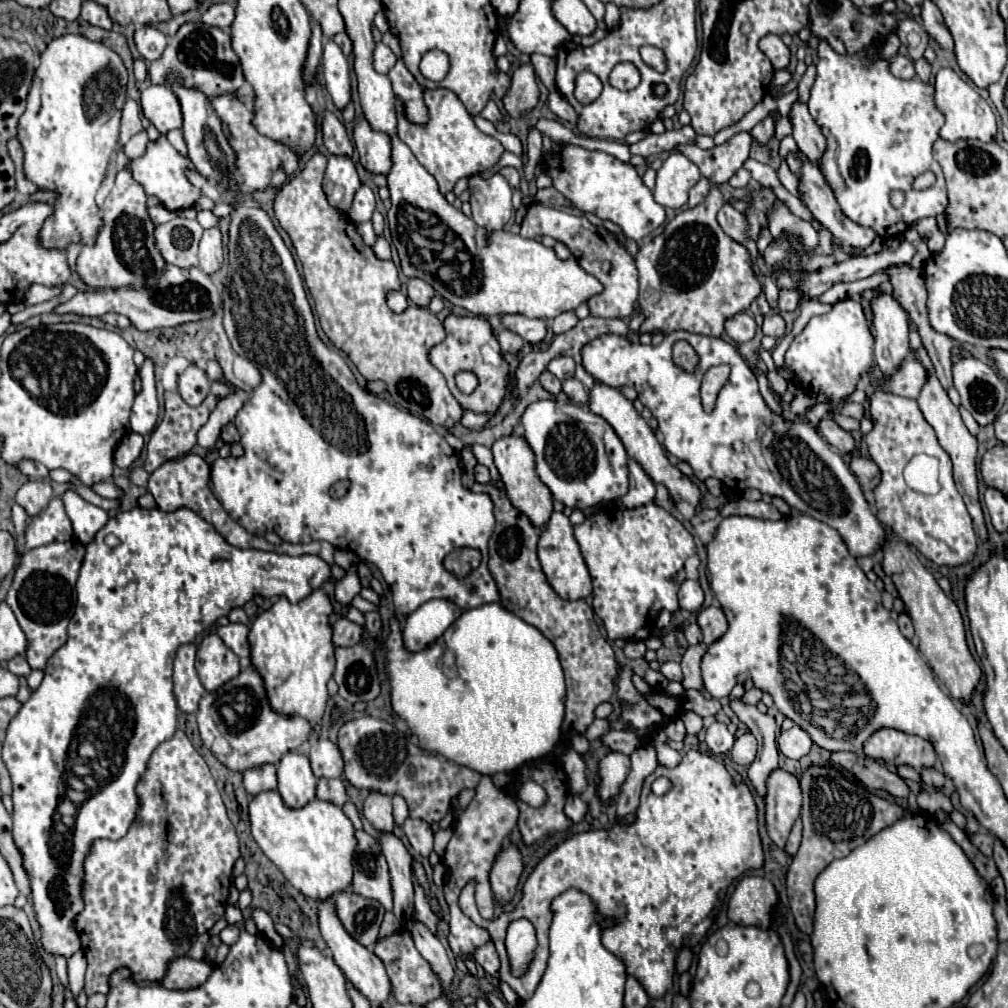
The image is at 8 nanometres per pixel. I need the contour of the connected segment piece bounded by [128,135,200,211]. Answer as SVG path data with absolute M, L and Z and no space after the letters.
M160 135L156 141L150 141L146 147L146 153L138 159L132 159L128 167L132 167L132 177L144 187L146 197L156 197L168 211L180 211L190 209L196 199L200 197L200 191L184 177L184 167L190 167L190 159L182 157L164 135Z

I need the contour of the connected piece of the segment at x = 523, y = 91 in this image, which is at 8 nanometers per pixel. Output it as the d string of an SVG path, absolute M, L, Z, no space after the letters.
M522 65L512 73L512 85L502 99L510 117L520 119L538 105L538 85L532 65Z

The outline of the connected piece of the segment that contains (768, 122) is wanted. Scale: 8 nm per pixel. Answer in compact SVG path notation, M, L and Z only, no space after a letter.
M768 115L766 119L762 119L750 133L752 133L752 137L756 139L756 141L760 141L762 145L766 145L768 143L768 139L774 135L774 117L772 115Z

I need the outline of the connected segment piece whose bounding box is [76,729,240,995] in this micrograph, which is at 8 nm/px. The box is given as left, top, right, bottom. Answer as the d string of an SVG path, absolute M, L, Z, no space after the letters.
M178 729L172 735L172 739L160 743L154 749L154 753L152 753L152 757L148 761L148 769L146 769L144 777L140 779L140 785L138 785L136 791L140 793L140 811L138 811L136 819L134 819L132 827L128 829L128 833L122 839L118 839L118 841L108 841L108 839L94 841L92 851L86 857L86 863L84 863L84 869L86 869L86 875L84 875L84 903L86 903L86 907L76 917L76 929L78 929L80 941L82 941L84 955L88 959L86 985L84 985L88 995L92 995L92 993L108 993L110 991L112 971L118 971L118 969L128 969L134 983L160 981L164 977L164 973L166 973L168 961L174 959L174 957L186 955L186 951L196 941L196 937L202 935L202 933L208 933L214 927L214 923L220 917L224 917L226 899L228 899L230 885L232 885L232 867L234 867L236 859L240 857L240 841L238 841L238 835L236 835L236 829L234 829L232 821L228 819L222 795L220 795L218 787L216 787L216 781L214 781L204 757L194 749L194 745L190 743L190 739L186 737L186 733L182 729Z

